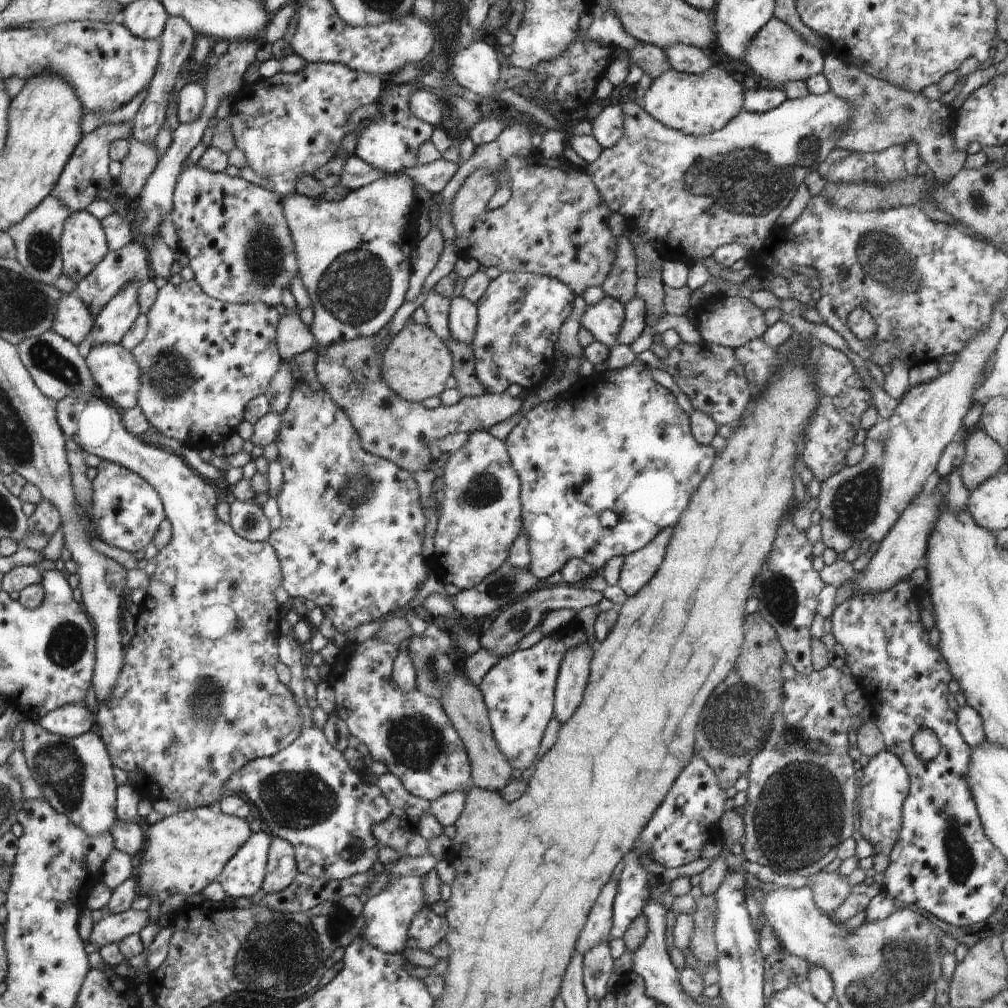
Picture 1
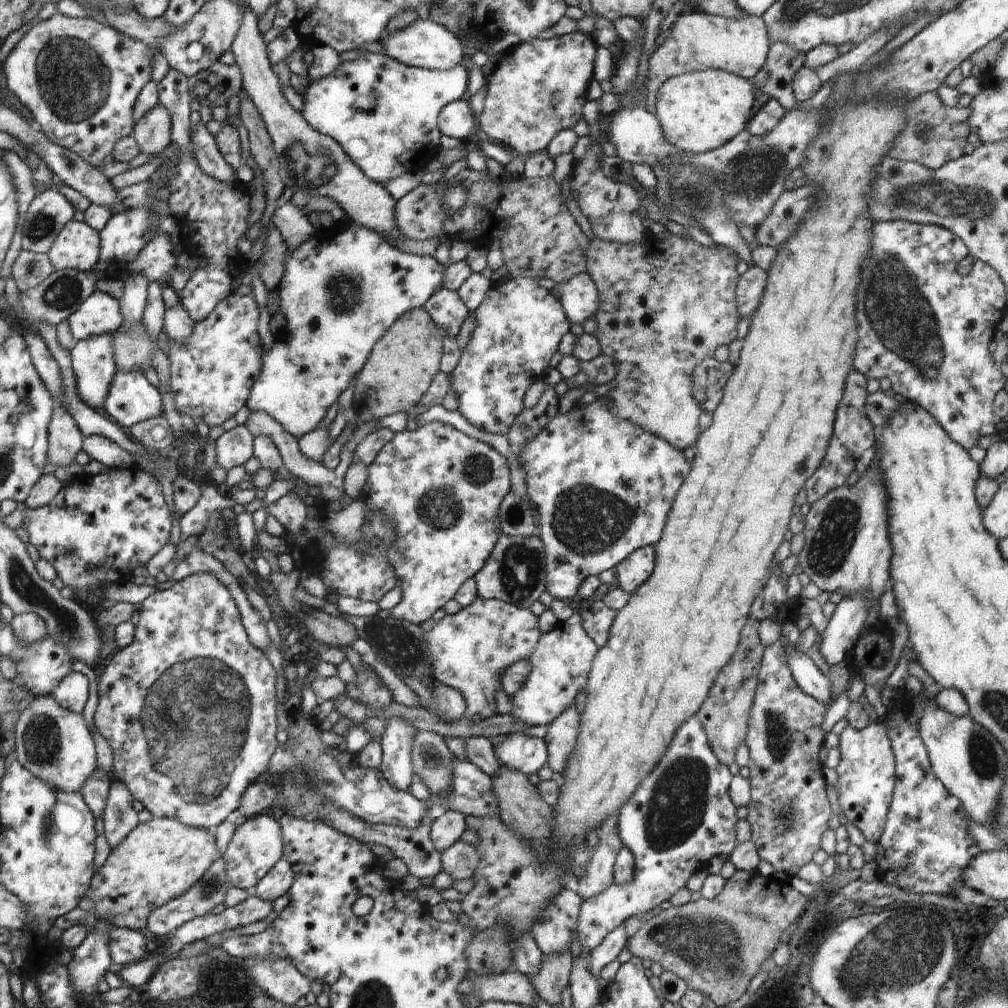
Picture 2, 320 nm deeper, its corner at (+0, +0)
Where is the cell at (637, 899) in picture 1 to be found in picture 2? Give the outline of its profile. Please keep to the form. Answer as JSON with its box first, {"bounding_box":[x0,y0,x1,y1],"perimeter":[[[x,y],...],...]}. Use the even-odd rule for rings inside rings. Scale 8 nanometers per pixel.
{"bounding_box":[589,925,627,978],"perimeter":[[[618,925],[611,933],[608,933],[604,940],[597,947],[594,947],[589,954],[589,971],[598,978],[602,969],[613,960],[618,958],[621,950],[627,944],[625,927]]]}

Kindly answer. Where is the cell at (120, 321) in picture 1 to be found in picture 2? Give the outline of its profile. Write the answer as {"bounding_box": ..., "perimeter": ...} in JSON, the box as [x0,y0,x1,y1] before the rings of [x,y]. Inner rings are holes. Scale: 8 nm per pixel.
{"bounding_box":[70,333,118,411],"perimeter":[[[113,333],[74,342],[70,348],[71,367],[76,379],[77,395],[84,404],[97,411],[103,410],[111,384],[118,371],[113,360],[113,348]]]}

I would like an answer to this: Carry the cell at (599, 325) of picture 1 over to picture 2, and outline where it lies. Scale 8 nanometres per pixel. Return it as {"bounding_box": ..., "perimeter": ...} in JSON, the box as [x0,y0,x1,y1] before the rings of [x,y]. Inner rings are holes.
{"bounding_box":[559,271,599,325],"perimeter":[[[582,271],[560,287],[559,301],[571,324],[582,325],[584,320],[593,318],[599,305],[599,294],[591,276]]]}

